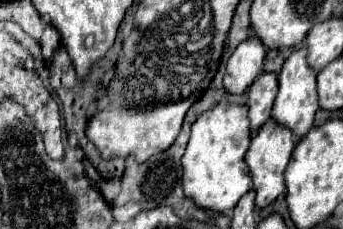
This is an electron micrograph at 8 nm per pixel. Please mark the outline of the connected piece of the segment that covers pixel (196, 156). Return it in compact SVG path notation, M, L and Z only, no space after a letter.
M217 103L209 117L207 113L191 127L191 137L181 159L183 165L183 191L203 209L213 209L227 213L237 205L237 201L251 189L251 173L245 163L245 153L249 149L251 129L247 119L247 105Z

